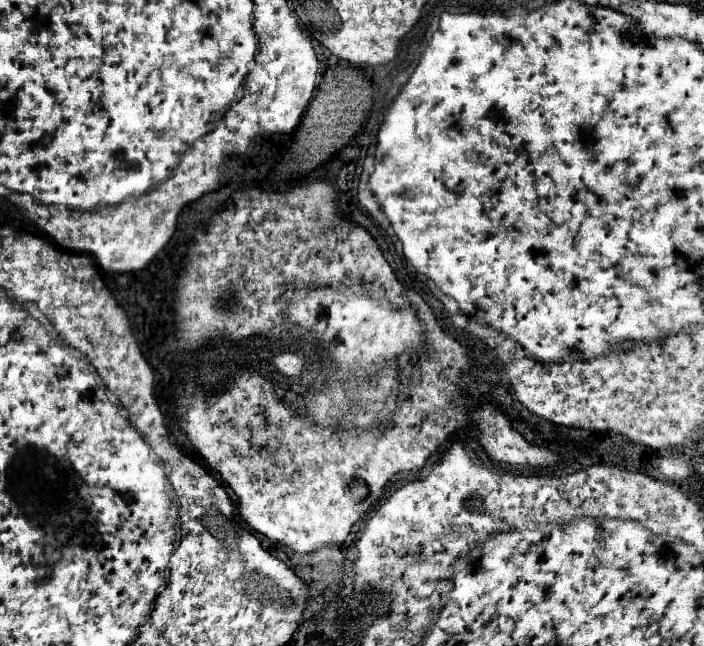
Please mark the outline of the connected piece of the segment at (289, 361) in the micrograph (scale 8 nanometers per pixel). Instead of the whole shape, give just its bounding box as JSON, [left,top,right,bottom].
[273,353,303,375]

